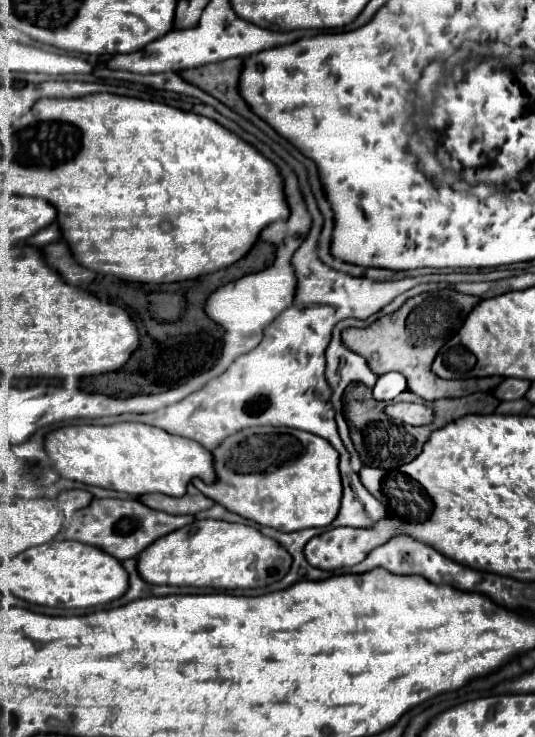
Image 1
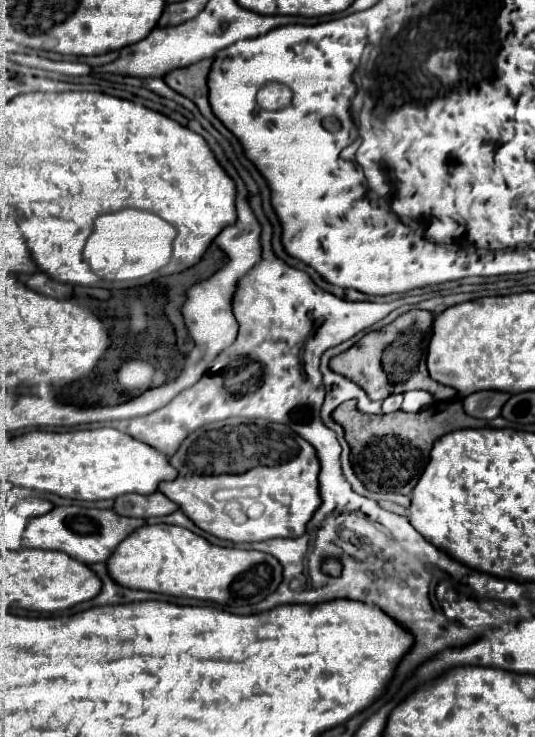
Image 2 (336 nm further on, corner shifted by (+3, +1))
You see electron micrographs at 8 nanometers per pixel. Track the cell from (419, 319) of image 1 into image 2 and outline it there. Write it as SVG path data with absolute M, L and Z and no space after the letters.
M409 310L401 314L395 322L387 324L379 332L367 332L357 344L353 344L343 354L331 358L331 370L343 374L345 378L359 384L371 400L385 400L393 392L407 392L407 390L427 390L433 394L435 400L453 398L457 392L449 386L441 386L431 380L425 360L427 348L433 332L435 316L429 310Z

